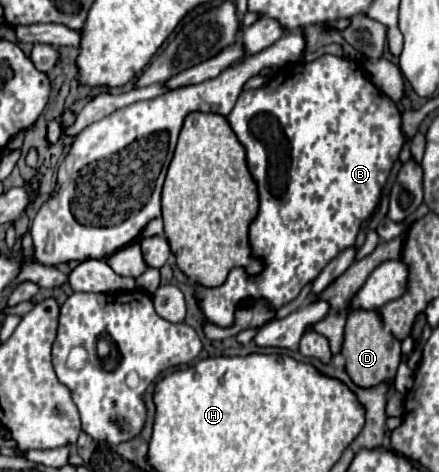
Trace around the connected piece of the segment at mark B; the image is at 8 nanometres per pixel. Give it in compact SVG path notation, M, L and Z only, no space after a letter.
M325 54L313 62L297 62L293 64L293 70L281 70L277 74L277 78L269 80L265 86L261 88L249 88L249 90L243 90L241 96L237 98L237 104L235 108L229 112L227 116L233 132L237 134L239 142L245 146L247 150L247 166L249 166L249 172L253 176L253 182L257 184L257 194L259 194L259 212L255 216L255 220L251 222L249 226L249 246L251 246L251 256L261 260L263 264L263 270L259 274L249 274L245 268L233 268L227 276L227 280L217 286L217 288L205 288L205 286L195 286L195 300L197 300L197 306L199 310L205 314L205 318L211 322L211 324L217 324L221 328L229 328L235 324L235 310L239 308L239 304L247 302L247 300L257 300L257 298L263 298L271 310L277 310L285 304L289 304L291 300L295 300L299 296L299 292L309 284L313 282L319 272L343 250L351 248L355 244L355 238L361 230L361 224L367 220L367 216L373 212L373 208L377 206L379 198L381 198L381 192L383 192L383 186L387 182L387 176L393 168L393 162L399 158L399 152L405 144L405 136L403 136L403 130L401 130L401 110L399 106L387 96L383 94L381 90L377 90L373 86L373 82L369 82L369 76L365 74L365 68L361 64L355 64L353 60L349 58L337 58L337 56L331 56L331 54Z

